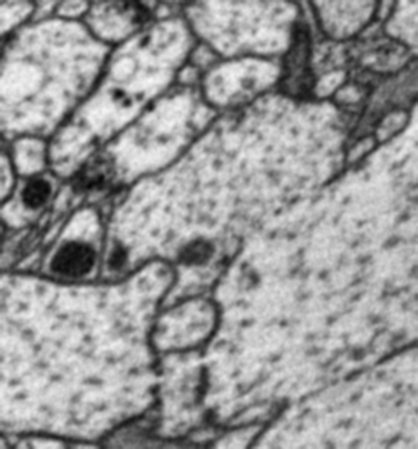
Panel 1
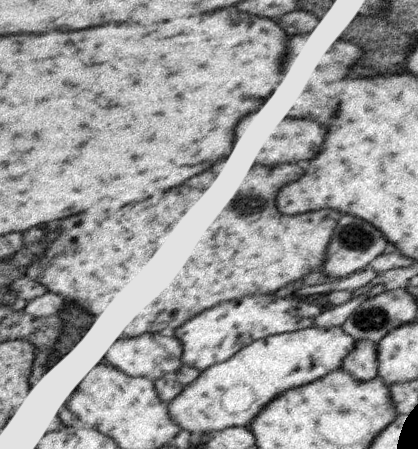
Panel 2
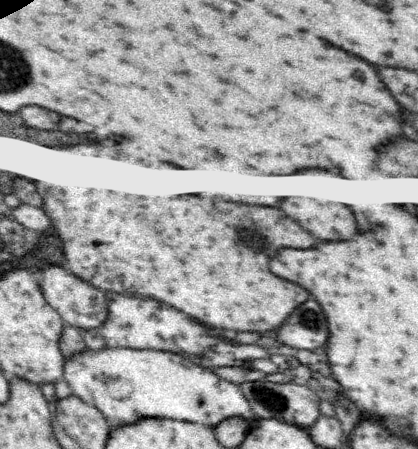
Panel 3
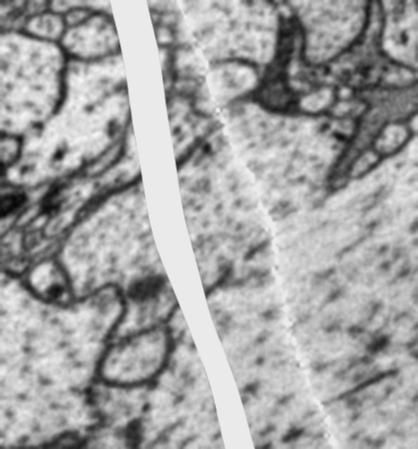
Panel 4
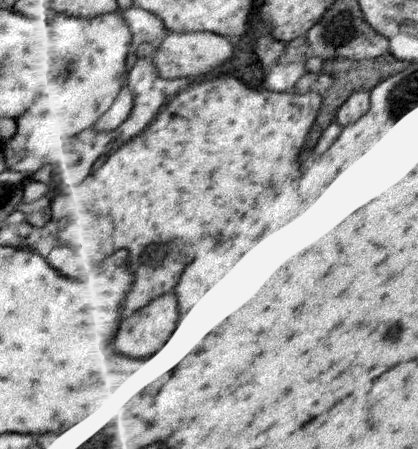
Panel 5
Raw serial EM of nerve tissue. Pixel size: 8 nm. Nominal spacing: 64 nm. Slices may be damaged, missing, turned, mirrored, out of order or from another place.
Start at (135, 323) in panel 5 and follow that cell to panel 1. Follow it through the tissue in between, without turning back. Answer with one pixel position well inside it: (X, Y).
(189, 324)

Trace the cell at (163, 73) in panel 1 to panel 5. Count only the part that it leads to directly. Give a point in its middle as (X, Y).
(90, 58)

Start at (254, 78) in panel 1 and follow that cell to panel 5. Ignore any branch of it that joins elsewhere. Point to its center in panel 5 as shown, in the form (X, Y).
(182, 56)

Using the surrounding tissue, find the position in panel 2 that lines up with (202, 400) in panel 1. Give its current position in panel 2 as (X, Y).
(271, 54)

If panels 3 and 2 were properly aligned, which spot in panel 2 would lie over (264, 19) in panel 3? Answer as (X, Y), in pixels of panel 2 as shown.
(126, 30)

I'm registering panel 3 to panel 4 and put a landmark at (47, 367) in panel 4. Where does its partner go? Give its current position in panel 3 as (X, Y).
(379, 283)

